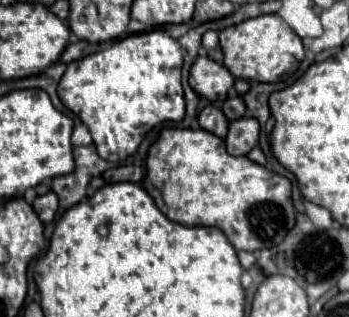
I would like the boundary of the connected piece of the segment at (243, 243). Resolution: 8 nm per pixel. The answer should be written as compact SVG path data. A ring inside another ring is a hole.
M164 128L156 143L150 145L146 157L146 177L142 187L150 193L158 209L174 223L184 227L218 227L224 231L234 249L256 251L256 249L272 249L282 243L286 233L296 223L296 213L292 207L290 181L268 171L266 167L250 161L248 157L232 157L226 153L224 141L204 129Z

